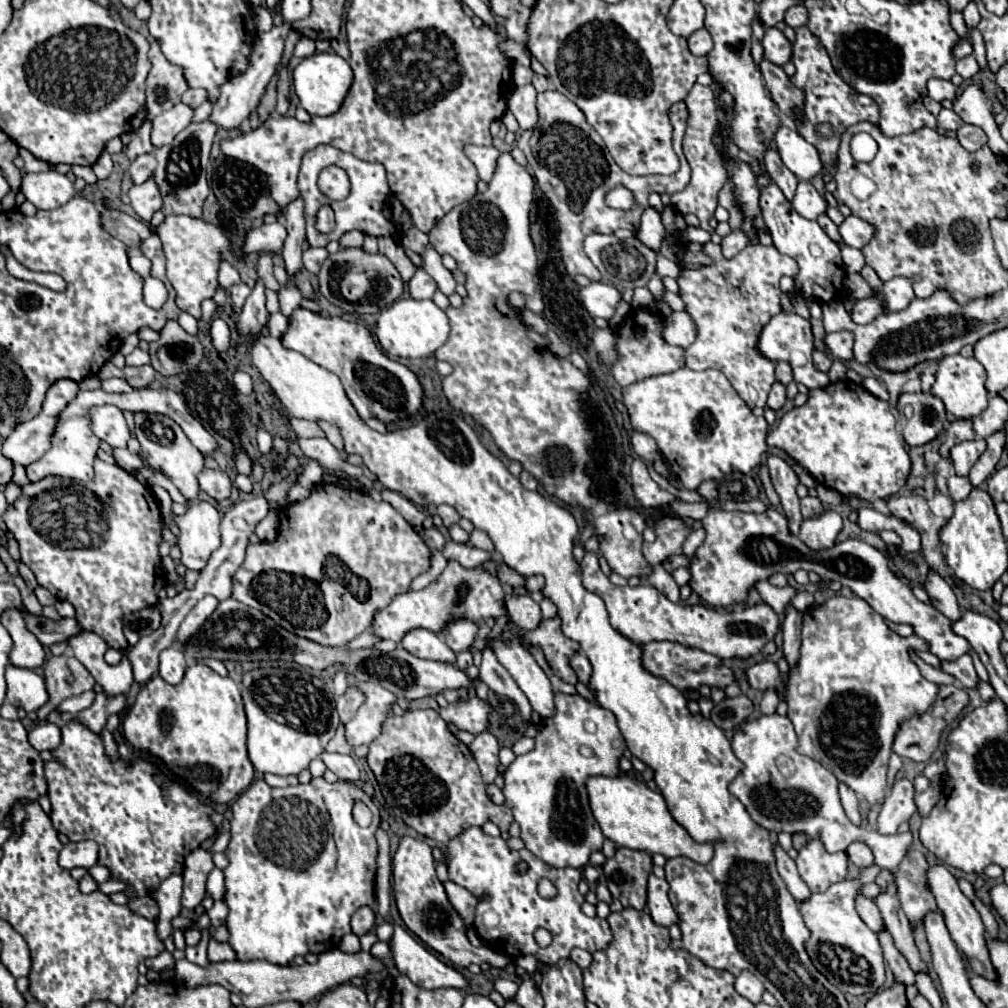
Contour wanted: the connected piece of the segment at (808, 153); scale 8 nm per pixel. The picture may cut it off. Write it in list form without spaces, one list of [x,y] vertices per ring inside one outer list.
[[[781,126],[775,134],[775,146],[783,164],[799,178],[811,180],[823,172],[823,162],[813,144],[809,144],[795,130]]]

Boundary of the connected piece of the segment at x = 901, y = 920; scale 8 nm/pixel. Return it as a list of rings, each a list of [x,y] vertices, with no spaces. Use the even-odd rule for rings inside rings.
[[[891,882],[891,884],[885,888],[885,892],[881,892],[881,894],[875,898],[875,904],[877,904],[877,908],[881,910],[881,916],[883,916],[885,924],[887,924],[887,928],[891,928],[891,936],[895,936],[895,944],[899,944],[899,950],[903,952],[903,956],[907,956],[907,962],[911,964],[913,972],[927,970],[925,964],[921,962],[919,952],[917,952],[917,946],[915,946],[913,938],[911,938],[909,920],[907,920],[903,908],[901,908],[895,882]]]

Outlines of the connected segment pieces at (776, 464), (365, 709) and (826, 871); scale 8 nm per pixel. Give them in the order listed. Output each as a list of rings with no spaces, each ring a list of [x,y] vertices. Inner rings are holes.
[[[767,454],[767,466],[771,472],[773,486],[781,498],[781,506],[785,510],[785,516],[789,520],[789,530],[793,536],[797,536],[801,522],[803,522],[801,510],[799,510],[799,498],[795,492],[797,486],[801,484],[799,476],[795,474],[793,468],[787,468],[787,462],[783,458],[779,458],[775,454]]]
[[[359,682],[359,690],[365,694],[365,702],[351,722],[345,724],[345,736],[351,748],[371,744],[381,732],[389,716],[393,716],[393,704],[397,696],[375,682]]]
[[[807,840],[795,858],[801,880],[809,886],[811,892],[823,892],[831,884],[847,878],[847,854],[835,852],[829,854],[821,840]]]

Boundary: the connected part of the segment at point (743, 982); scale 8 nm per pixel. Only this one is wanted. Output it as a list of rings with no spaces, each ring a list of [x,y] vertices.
[[[743,970],[737,978],[735,978],[735,990],[745,996],[747,1000],[751,1000],[753,1004],[757,1004],[761,1000],[761,994],[765,992],[763,982],[749,970]]]

